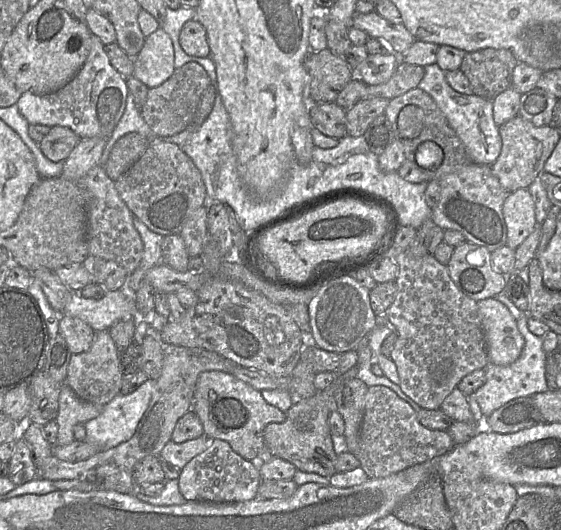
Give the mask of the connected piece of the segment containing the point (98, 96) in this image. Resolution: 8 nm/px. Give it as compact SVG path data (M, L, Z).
M92 33L90 54L69 83L46 95L35 95L31 92L21 94L16 104L29 124L68 127L81 139L108 139L112 135L126 108L128 86L126 79L111 65L104 46Z

